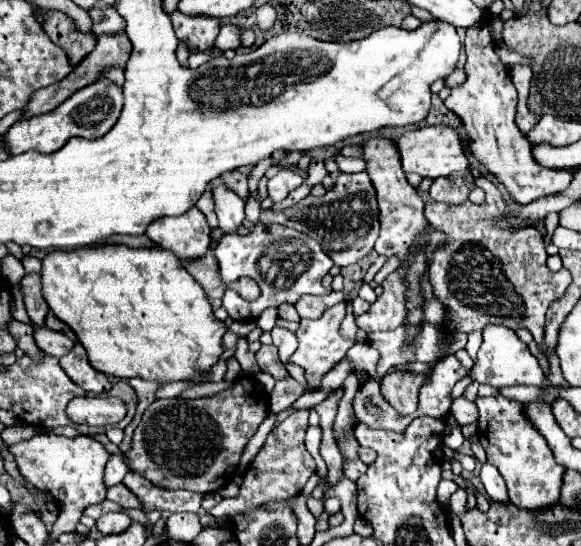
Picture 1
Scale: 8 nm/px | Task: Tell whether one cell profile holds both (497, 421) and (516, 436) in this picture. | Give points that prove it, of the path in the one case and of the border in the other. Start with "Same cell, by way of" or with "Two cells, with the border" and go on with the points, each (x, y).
Same cell, by way of (503, 435)

